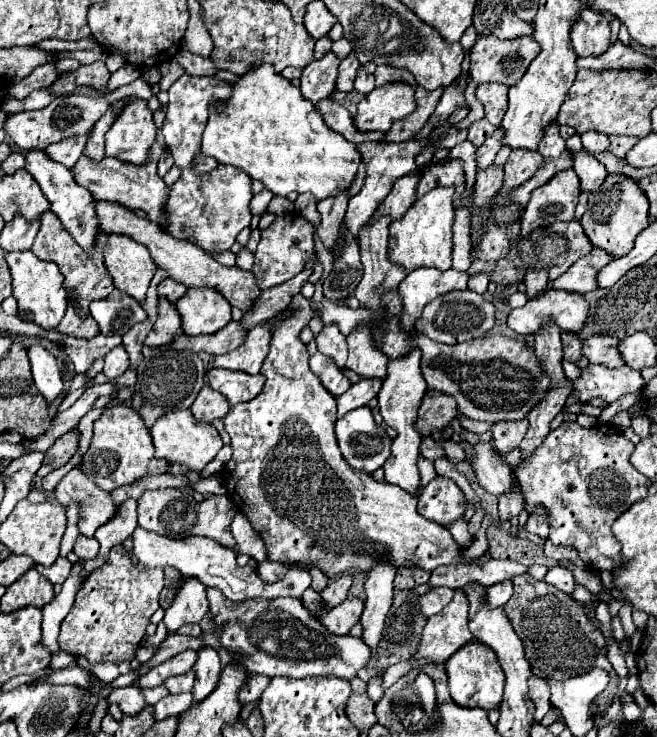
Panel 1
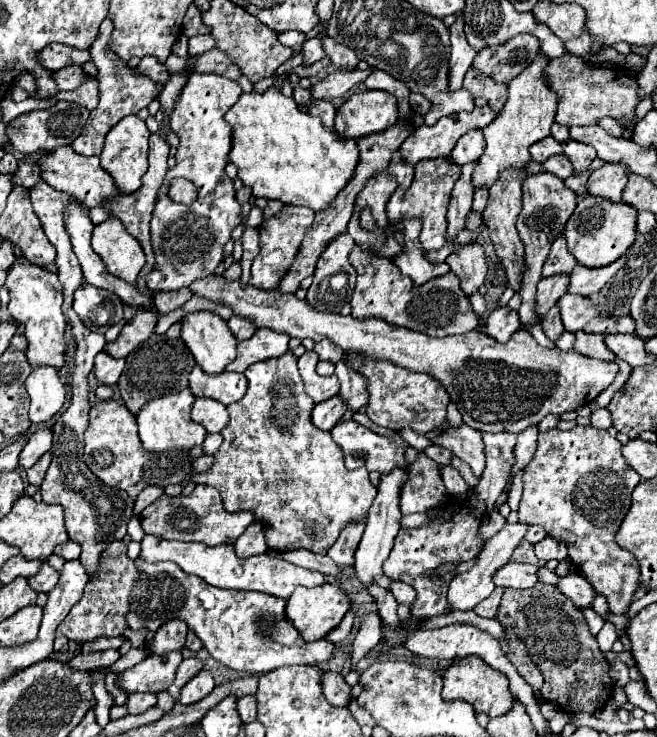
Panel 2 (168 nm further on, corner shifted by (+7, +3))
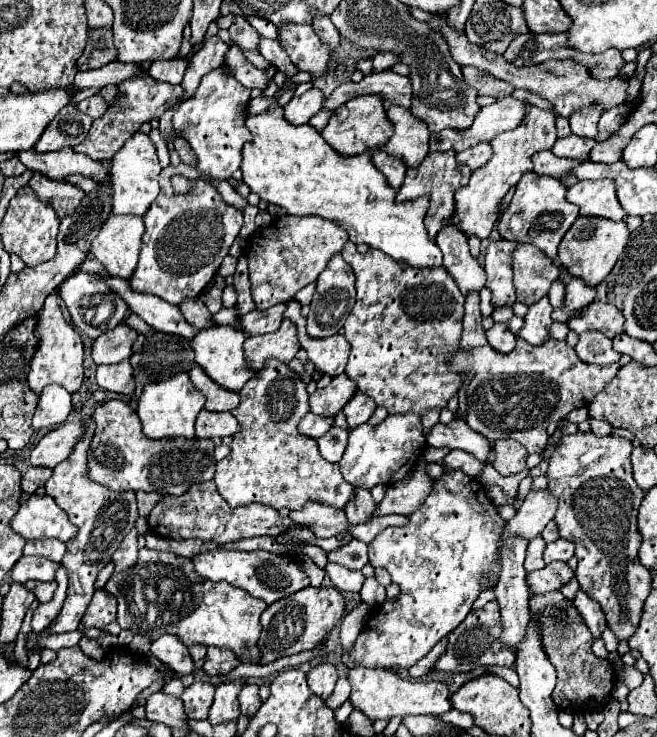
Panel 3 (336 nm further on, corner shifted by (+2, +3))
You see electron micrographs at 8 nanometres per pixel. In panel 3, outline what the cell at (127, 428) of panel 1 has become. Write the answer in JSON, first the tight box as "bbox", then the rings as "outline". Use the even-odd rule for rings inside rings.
{"bbox":[87,401,215,495],"outline":[[[107,401],[99,405],[93,413],[97,423],[95,437],[91,441],[87,463],[89,477],[115,491],[157,491],[163,495],[181,495],[191,485],[213,479],[215,459],[213,459],[213,443],[209,439],[147,439],[141,431],[141,421],[137,413],[123,401]]]}

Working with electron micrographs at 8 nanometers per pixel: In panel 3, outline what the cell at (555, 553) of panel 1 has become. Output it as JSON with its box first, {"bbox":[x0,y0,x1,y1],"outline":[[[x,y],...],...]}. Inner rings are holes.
{"bbox":[543,539,575,563],"outline":[[[557,539],[553,543],[547,543],[545,547],[545,553],[543,553],[543,559],[545,563],[553,563],[553,561],[569,561],[575,553],[575,545],[573,541],[567,541],[567,539]]]}

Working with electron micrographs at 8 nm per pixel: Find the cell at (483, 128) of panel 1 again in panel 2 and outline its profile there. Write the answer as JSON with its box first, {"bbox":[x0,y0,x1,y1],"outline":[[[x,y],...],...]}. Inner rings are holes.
{"bbox":[452,129,484,165],"outline":[[[474,129],[472,133],[466,133],[458,143],[456,147],[452,149],[452,163],[456,165],[466,165],[466,163],[472,163],[472,161],[478,161],[484,153],[484,137],[482,137],[482,131],[480,129]]]}

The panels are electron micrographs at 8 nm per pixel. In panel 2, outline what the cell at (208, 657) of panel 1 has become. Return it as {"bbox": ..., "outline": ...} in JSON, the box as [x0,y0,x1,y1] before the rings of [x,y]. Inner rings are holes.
{"bbox":[178,671,214,705],"outline":[[[200,671],[192,681],[188,681],[184,687],[182,687],[182,693],[180,693],[180,699],[178,703],[182,705],[192,705],[200,699],[204,699],[210,691],[214,689],[214,679],[208,671]]]}

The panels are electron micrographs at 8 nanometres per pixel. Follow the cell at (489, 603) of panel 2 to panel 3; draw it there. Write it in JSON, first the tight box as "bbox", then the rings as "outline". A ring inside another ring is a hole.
{"bbox":[435,601,515,673],"outline":[[[489,601],[483,609],[471,611],[465,617],[465,621],[457,629],[453,629],[449,633],[447,653],[435,663],[435,669],[455,673],[455,671],[471,671],[471,669],[481,667],[481,665],[505,665],[505,667],[513,667],[515,653],[513,653],[513,649],[501,645],[499,635],[501,635],[499,605],[497,605],[497,601]]]}

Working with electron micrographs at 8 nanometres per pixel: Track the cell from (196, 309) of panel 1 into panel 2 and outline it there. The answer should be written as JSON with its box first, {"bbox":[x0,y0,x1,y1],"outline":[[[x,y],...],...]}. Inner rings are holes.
{"bbox":[182,311,236,375],"outline":[[[198,311],[198,313],[188,313],[182,319],[182,339],[188,345],[188,349],[192,351],[196,363],[210,375],[220,375],[224,373],[226,365],[236,357],[236,337],[232,335],[230,327],[226,325],[226,321],[210,311]]]}

